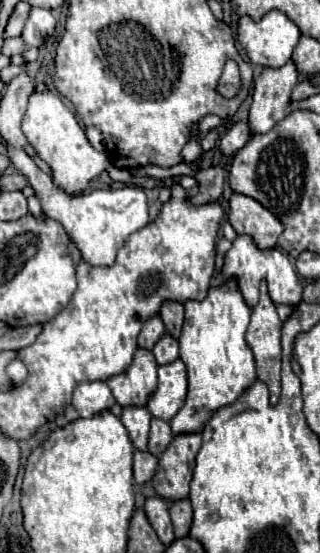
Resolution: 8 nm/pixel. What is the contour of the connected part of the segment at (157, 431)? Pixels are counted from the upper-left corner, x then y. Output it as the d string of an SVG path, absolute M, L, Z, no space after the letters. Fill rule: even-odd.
M152 419L152 427L150 427L150 439L148 439L148 451L156 457L160 457L166 447L172 443L174 435L172 435L172 429L170 429L170 423L168 421L162 421L162 419Z

